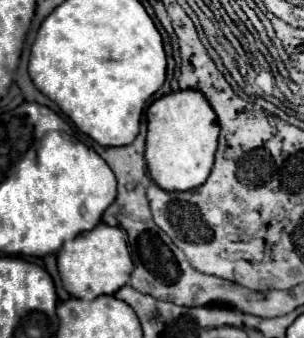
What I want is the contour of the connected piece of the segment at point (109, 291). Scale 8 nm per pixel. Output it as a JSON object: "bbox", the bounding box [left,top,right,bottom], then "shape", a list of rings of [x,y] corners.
{"bbox":[57,223,133,299],"shape":[[[99,223],[95,229],[77,235],[75,239],[63,243],[57,255],[57,267],[65,291],[77,299],[97,299],[101,295],[115,295],[123,287],[133,271],[133,261],[129,255],[127,233],[121,227],[111,227]]]}

